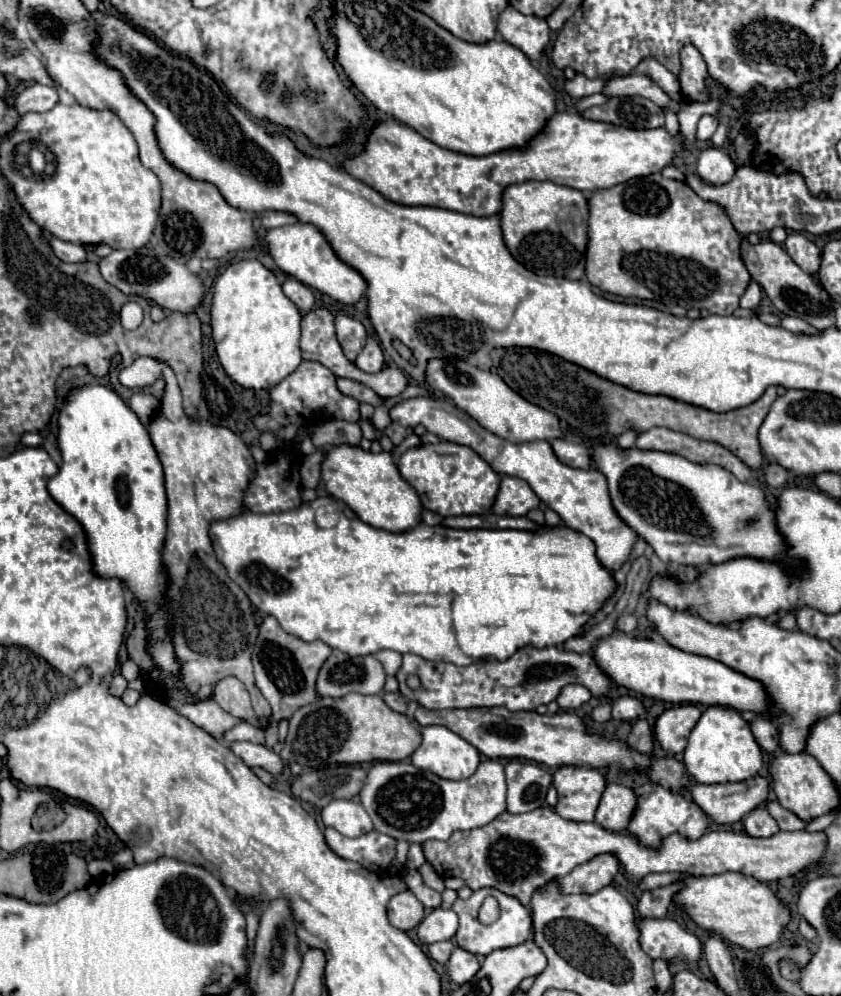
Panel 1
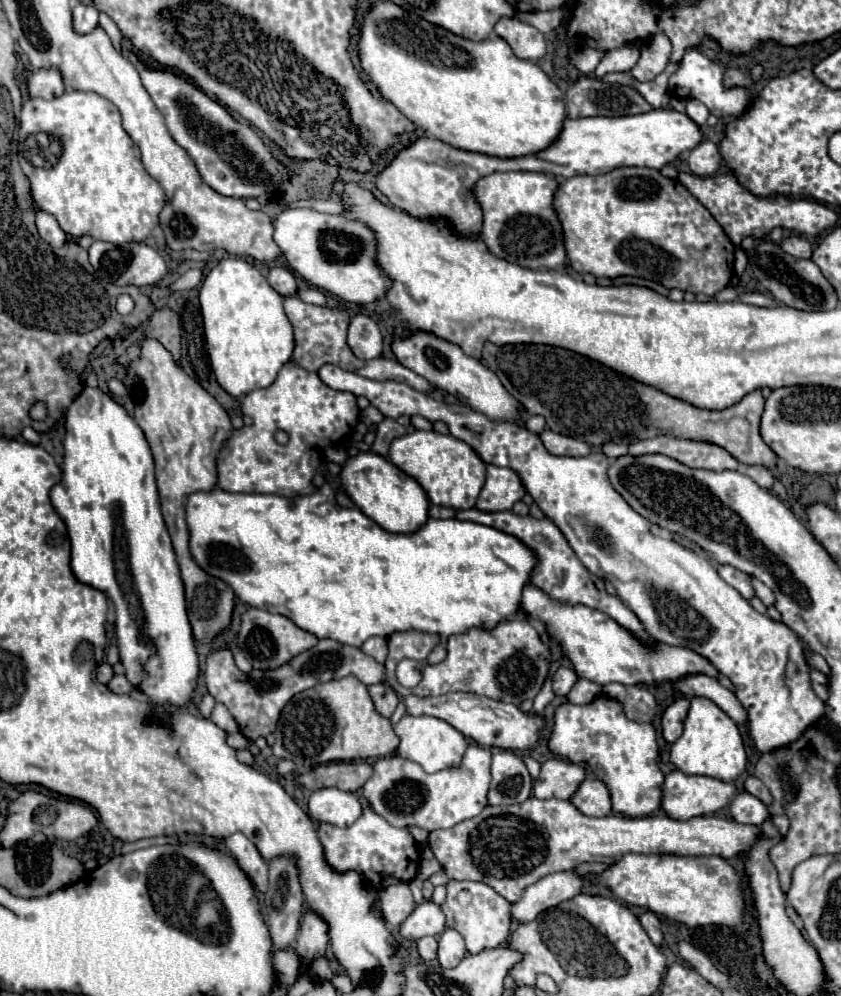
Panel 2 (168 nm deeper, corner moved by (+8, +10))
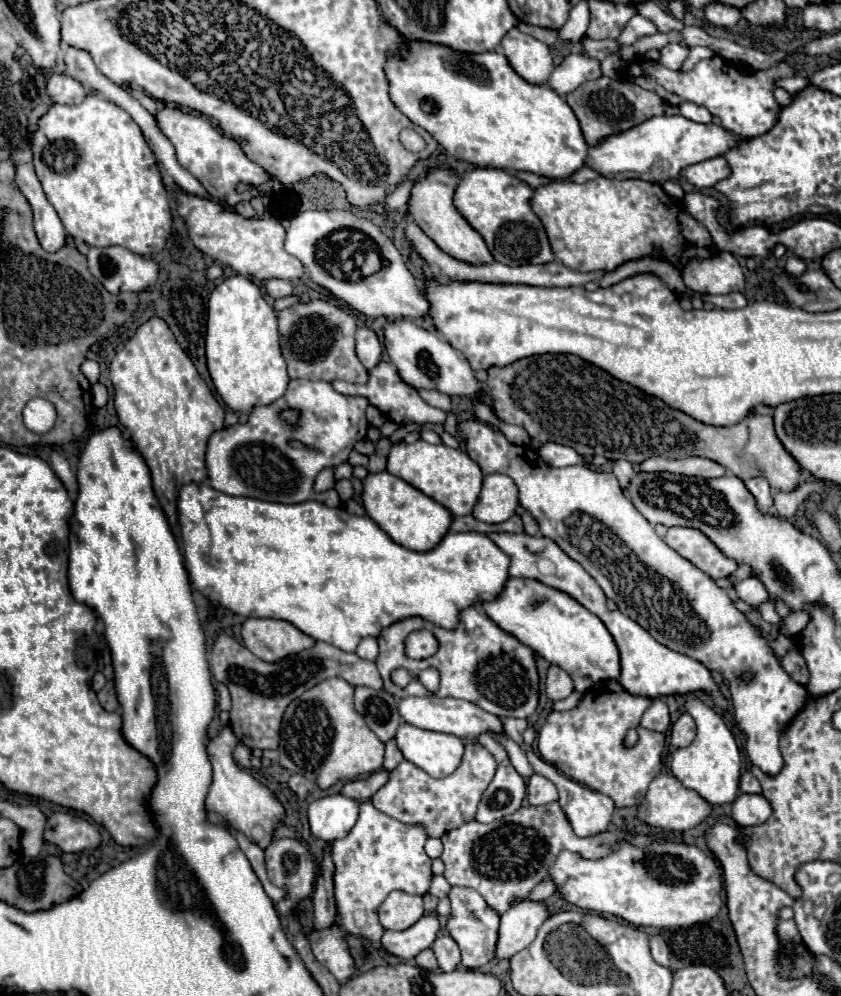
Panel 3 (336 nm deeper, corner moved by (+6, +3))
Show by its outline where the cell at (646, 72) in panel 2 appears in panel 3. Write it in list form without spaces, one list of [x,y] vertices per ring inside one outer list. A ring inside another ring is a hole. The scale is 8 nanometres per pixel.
[[[668,44],[660,50],[660,64],[664,64],[670,70],[680,70],[682,62],[688,58],[690,48],[682,46],[682,44]]]

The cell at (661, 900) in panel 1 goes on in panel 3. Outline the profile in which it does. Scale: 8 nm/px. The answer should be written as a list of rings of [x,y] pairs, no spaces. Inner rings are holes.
[[[650,936],[650,950],[652,950],[652,958],[662,964],[662,966],[668,966],[670,964],[670,947],[665,940],[662,940],[662,936]]]

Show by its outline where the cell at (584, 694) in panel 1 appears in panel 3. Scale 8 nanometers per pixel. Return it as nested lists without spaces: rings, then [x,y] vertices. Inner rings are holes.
[[[558,666],[548,668],[548,678],[546,678],[546,696],[550,700],[564,700],[574,692],[572,678]]]

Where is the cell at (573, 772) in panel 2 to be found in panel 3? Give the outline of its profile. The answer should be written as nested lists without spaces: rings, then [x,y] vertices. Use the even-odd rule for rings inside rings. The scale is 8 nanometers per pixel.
[[[532,774],[528,778],[526,800],[528,800],[530,806],[542,806],[542,804],[558,800],[558,790],[556,790],[556,786],[548,778],[544,778],[540,774]]]

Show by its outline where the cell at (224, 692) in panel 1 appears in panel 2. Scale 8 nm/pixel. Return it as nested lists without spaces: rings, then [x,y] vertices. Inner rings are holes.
[[[320,639],[316,647],[308,649],[306,653],[300,653],[290,661],[290,665],[282,665],[282,669],[274,671],[252,671],[252,673],[242,673],[232,659],[232,653],[228,649],[224,651],[214,651],[206,659],[206,687],[208,693],[222,705],[228,707],[236,723],[240,725],[240,731],[248,739],[258,739],[266,737],[276,729],[278,717],[282,707],[300,691],[306,691],[318,683],[326,683],[332,679],[342,679],[346,675],[358,677],[364,685],[374,685],[384,681],[384,665],[374,661],[370,655],[366,655],[358,647],[342,645],[332,639]]]

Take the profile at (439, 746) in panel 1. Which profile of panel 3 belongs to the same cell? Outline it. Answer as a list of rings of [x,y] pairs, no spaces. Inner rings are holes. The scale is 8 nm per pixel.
[[[402,724],[398,728],[396,744],[406,760],[434,778],[452,774],[464,754],[464,744],[458,736],[422,730],[412,724]]]

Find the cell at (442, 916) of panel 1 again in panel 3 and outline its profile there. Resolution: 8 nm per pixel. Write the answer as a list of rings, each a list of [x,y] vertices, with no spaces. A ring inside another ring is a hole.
[[[426,914],[408,930],[402,932],[386,930],[380,942],[388,954],[398,956],[402,960],[412,960],[418,952],[432,946],[432,942],[438,936],[438,930],[440,930],[438,918],[434,914]]]

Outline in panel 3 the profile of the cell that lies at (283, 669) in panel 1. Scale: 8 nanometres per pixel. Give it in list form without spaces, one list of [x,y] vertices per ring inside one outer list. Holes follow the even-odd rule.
[[[248,618],[242,624],[244,646],[264,662],[276,662],[284,656],[312,648],[314,638],[300,632],[286,620]]]

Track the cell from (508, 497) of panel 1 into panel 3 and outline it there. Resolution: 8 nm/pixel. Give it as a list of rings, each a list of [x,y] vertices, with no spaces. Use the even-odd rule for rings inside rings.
[[[488,474],[482,484],[480,498],[474,506],[472,516],[480,522],[502,524],[514,516],[518,506],[516,484],[504,474]]]

